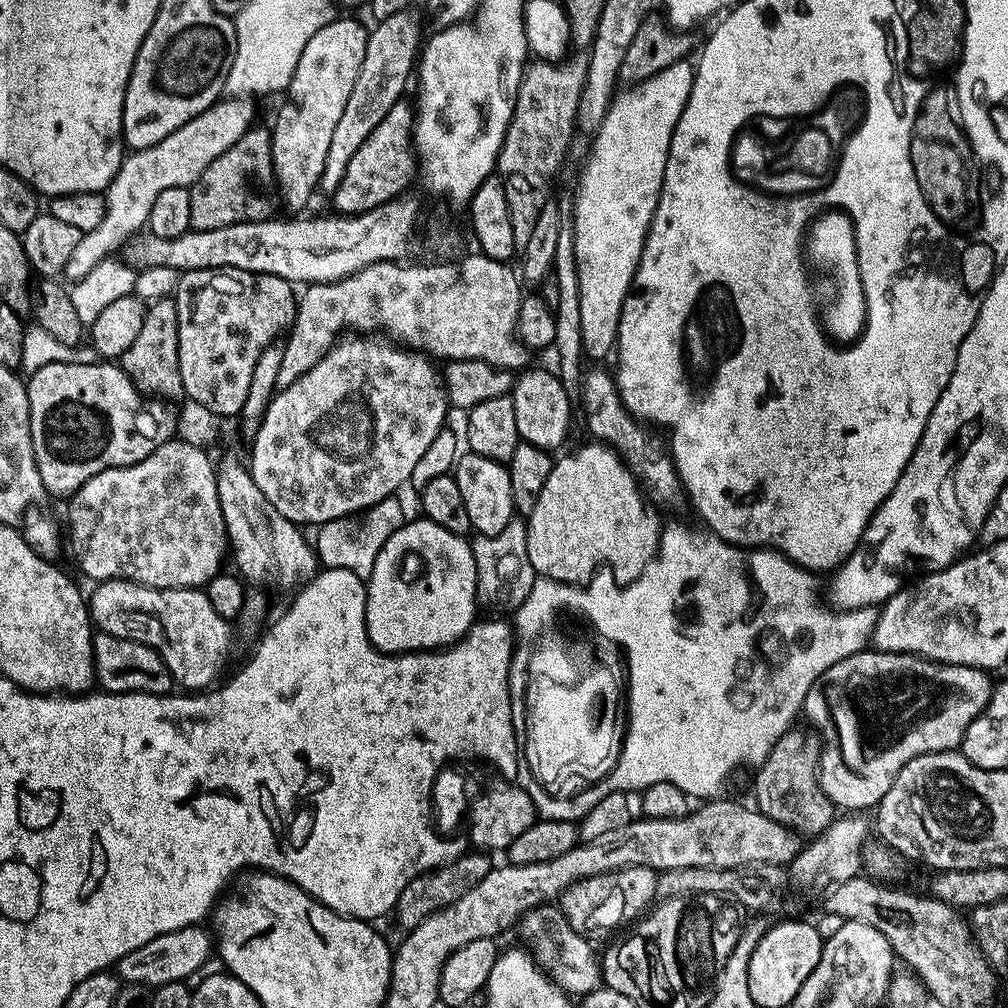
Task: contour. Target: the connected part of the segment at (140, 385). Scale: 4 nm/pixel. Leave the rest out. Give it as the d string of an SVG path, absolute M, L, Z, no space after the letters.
M175 299L154 300L145 307L142 331L138 338L134 338L130 350L119 356L118 363L145 397L176 402L184 396L182 374L178 370L178 310Z

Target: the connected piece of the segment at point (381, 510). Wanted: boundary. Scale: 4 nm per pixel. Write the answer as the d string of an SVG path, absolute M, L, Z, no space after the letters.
M387 496L382 502L378 502L373 508L367 509L359 517L360 525L356 528L356 520L345 518L342 520L331 520L319 525L315 529L314 551L317 561L324 568L337 568L338 570L350 570L358 578L367 581L369 574L374 570L374 558L378 558L378 550L386 546L386 538L394 534L406 523L404 508L399 504L396 496Z

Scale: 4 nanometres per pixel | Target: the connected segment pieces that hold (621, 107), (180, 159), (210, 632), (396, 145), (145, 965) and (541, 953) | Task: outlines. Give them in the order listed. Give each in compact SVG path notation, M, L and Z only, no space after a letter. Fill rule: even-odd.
M687 59L658 70L641 84L634 84L617 91L612 97L602 126L591 137L588 154L582 161L584 169L576 184L572 202L571 226L574 230L574 258L578 266L578 306L582 310L582 346L587 359L604 362L613 355L618 334L618 322L622 318L622 306L626 294L632 289L632 279L640 265L644 243L654 218L654 210L662 194L662 182L666 174L666 158L670 154L670 138L674 138L674 126L686 110L692 83L696 77L693 65Z
M252 98L221 99L202 114L190 118L186 126L178 126L174 134L166 134L162 142L149 148L129 151L103 193L102 222L98 222L94 230L81 235L74 254L70 254L70 262L66 262L63 279L75 282L86 278L86 274L90 274L90 270L94 270L98 262L117 253L114 251L119 247L121 249L148 224L150 210L154 202L158 202L158 194L162 194L162 190L191 189L203 176L206 166L210 166L210 162L218 158L218 154L228 150L234 142L238 142L238 138L242 138L242 134L246 134L253 127L255 102L257 101Z
M101 580L93 588L87 597L88 611L99 631L155 648L181 689L208 690L221 679L220 671L232 648L233 625L210 606L207 591L148 588L133 580Z
M401 98L390 111L386 118L374 126L370 138L358 146L354 158L346 166L346 174L342 182L331 193L330 200L337 213L345 216L357 216L366 210L374 210L382 206L387 200L397 199L405 191L404 188L411 180L418 168L418 161L412 142L412 126L416 123L416 114L411 103ZM404 188L404 189L403 189Z
M204 926L179 928L170 930L170 934L158 934L150 938L150 942L140 944L138 950L130 950L130 954L116 961L115 975L119 976L125 985L147 986L152 990L162 987L166 982L191 981L191 976L195 977L199 973L200 967L214 952L214 940L209 929L200 927Z
M541 904L525 912L518 922L518 929L524 939L532 942L528 946L534 961L547 972L559 988L573 998L589 996L602 984L602 962L592 943L583 933L574 931L566 922L559 905Z

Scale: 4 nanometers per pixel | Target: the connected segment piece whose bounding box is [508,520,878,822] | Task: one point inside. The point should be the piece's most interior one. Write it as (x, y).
(689, 706)

